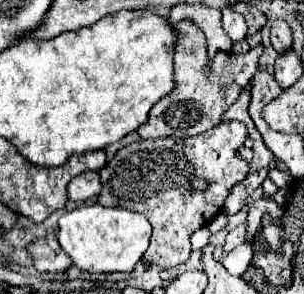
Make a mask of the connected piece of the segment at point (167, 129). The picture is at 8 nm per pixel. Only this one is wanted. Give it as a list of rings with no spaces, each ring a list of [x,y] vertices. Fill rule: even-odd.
[[[188,20],[176,24],[176,30],[180,32],[180,40],[178,40],[178,46],[174,52],[176,90],[172,90],[170,94],[166,94],[166,98],[162,98],[154,104],[154,108],[150,110],[148,122],[138,128],[138,134],[142,140],[162,138],[162,136],[190,138],[190,136],[202,134],[202,132],[218,126],[224,112],[232,106],[232,102],[240,96],[240,92],[248,86],[250,78],[258,70],[262,46],[256,46],[246,54],[220,52],[218,60],[208,62],[204,34],[196,26],[192,26],[192,22],[188,22]],[[206,66],[212,68],[210,76],[206,72]]]

